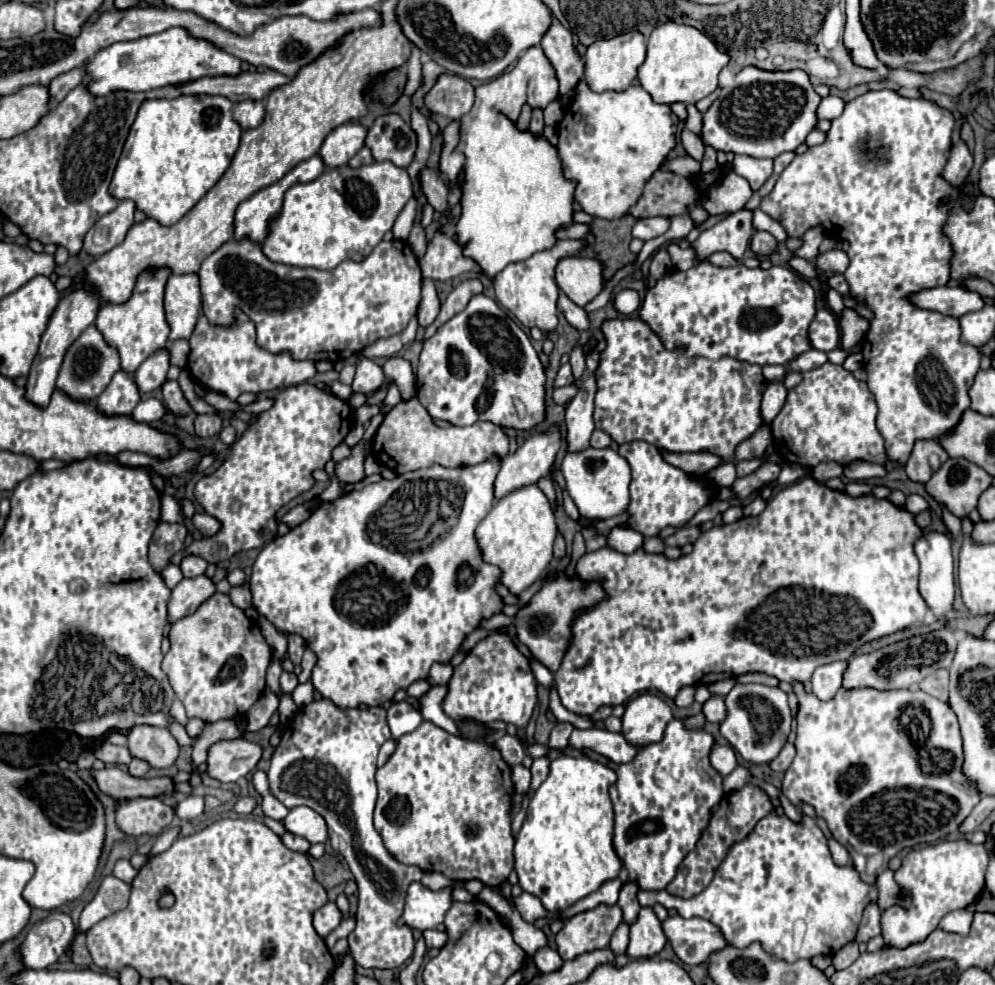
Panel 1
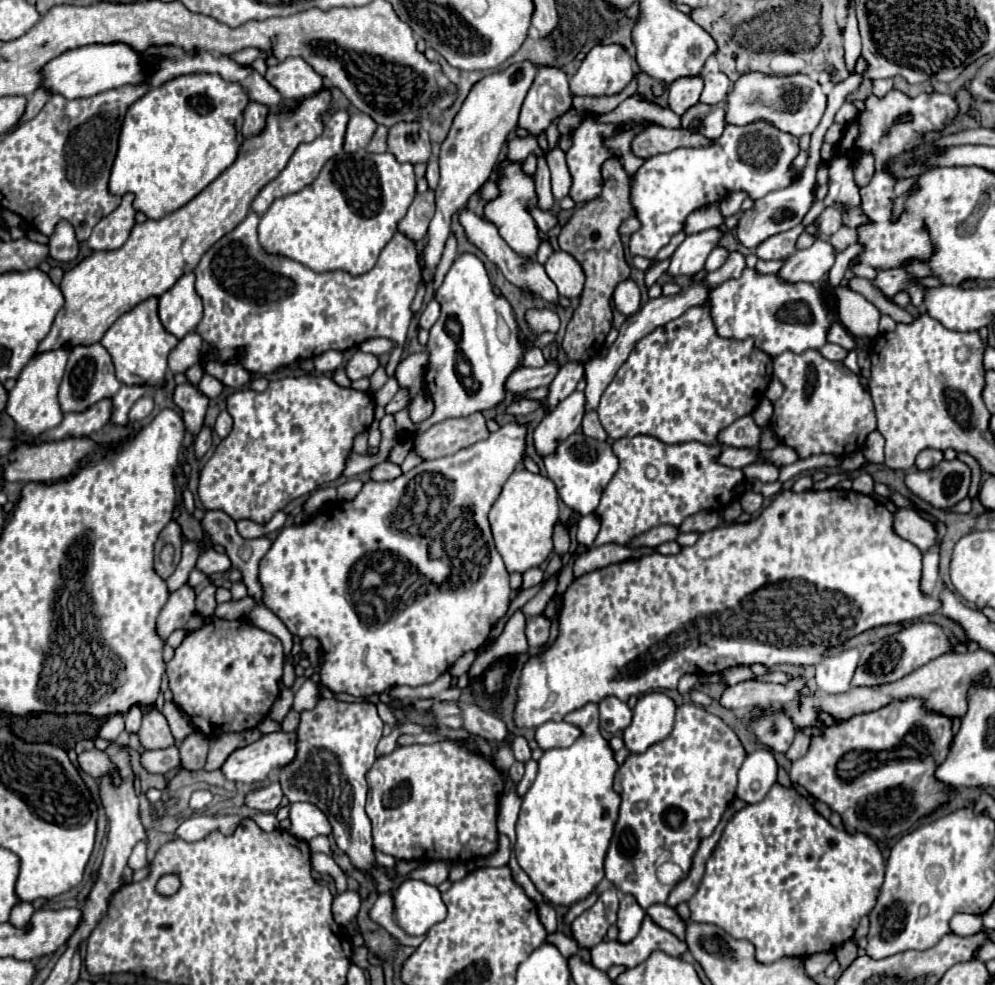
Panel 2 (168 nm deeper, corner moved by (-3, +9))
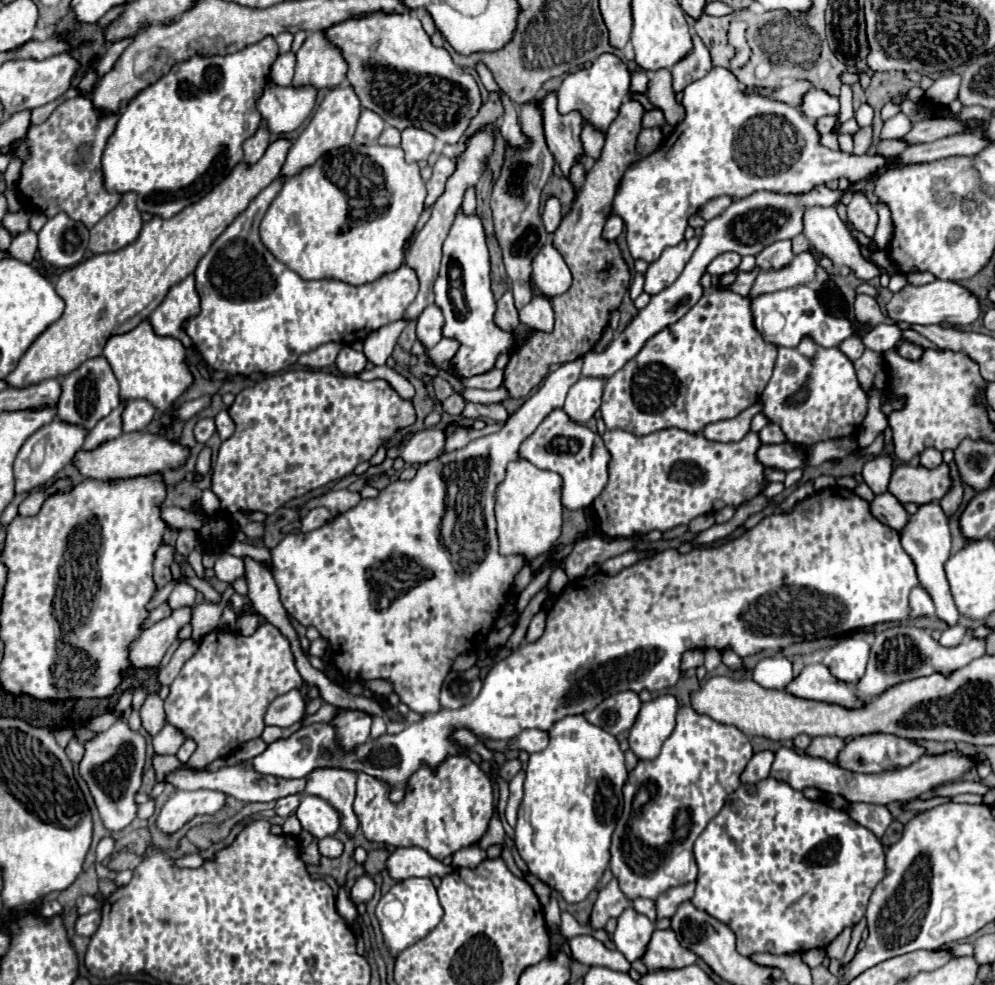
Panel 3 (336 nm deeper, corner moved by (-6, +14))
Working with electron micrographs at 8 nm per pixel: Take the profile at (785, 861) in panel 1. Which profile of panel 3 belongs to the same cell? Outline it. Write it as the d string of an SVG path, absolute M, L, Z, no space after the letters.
M766 778L756 784L742 784L728 804L708 822L694 842L698 866L692 904L718 918L736 934L736 950L742 956L754 952L802 954L828 944L846 928L862 920L870 894L884 878L884 848L848 812L834 810L826 800L808 800L802 792Z

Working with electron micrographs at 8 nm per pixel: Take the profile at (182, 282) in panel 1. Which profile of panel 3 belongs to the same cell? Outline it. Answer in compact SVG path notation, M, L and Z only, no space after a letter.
M188 276L168 290L162 304L150 314L150 324L158 336L178 338L186 348L190 348L192 342L184 332L180 332L180 324L188 316L196 316L196 312L200 312L200 298L194 288L194 276Z

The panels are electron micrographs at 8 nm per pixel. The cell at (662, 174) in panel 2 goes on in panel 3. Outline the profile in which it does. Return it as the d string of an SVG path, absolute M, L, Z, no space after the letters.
M712 68L704 78L694 80L684 90L682 106L686 110L684 120L664 138L660 148L644 160L632 164L620 182L620 190L612 202L614 216L620 216L626 224L626 242L634 260L642 258L652 264L660 258L664 248L676 246L684 240L684 230L688 218L700 210L708 200L718 196L744 198L758 190L786 192L786 194L806 194L820 184L828 184L846 176L856 182L878 166L884 166L882 156L864 154L854 156L846 152L834 152L820 144L820 132L816 126L804 118L794 106L778 100L764 98L760 94L746 94L742 84L728 68Z

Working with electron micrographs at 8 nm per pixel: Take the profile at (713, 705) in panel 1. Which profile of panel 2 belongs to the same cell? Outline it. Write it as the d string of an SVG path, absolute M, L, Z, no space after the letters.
M793 677L787 685L775 685L775 683L763 683L763 681L743 681L737 685L729 685L719 703L725 709L751 709L755 705L787 705L791 703L799 689L805 685L803 677Z

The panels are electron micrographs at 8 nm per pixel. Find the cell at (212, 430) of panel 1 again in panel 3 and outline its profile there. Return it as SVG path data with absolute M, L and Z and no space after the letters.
M204 448L200 454L198 454L198 460L196 460L196 474L204 476L212 470L212 454L210 454L210 448Z

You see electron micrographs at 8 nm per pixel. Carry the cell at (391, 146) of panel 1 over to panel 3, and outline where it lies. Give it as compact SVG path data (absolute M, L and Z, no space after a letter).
M406 128L402 132L402 150L408 162L422 162L426 160L436 146L436 138L430 132L420 128Z

